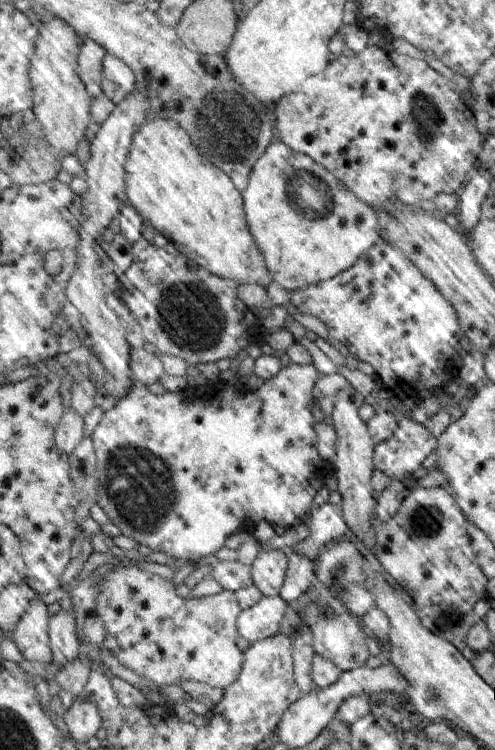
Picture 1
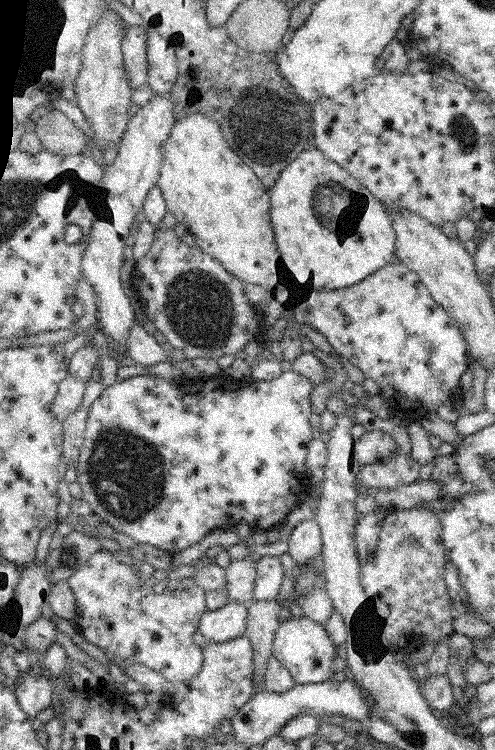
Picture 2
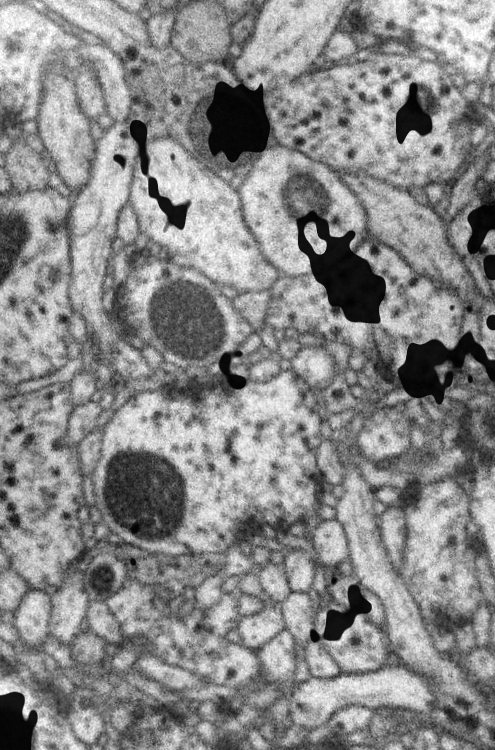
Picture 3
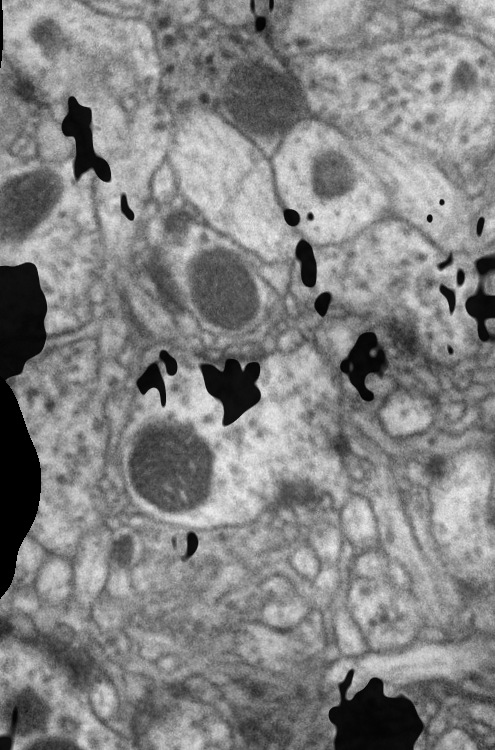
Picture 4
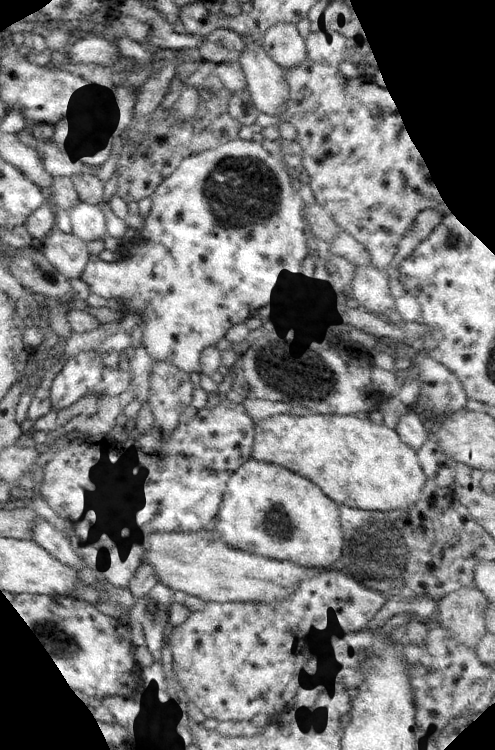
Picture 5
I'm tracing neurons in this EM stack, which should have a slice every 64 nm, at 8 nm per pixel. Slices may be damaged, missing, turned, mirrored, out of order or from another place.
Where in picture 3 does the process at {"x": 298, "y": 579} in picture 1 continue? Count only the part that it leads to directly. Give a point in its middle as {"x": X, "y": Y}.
{"x": 301, "y": 569}

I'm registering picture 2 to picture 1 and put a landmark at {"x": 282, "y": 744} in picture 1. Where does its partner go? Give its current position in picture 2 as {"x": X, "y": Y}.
{"x": 227, "y": 745}

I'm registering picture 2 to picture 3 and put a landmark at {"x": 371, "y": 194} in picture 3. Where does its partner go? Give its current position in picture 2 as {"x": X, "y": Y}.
{"x": 399, "y": 216}

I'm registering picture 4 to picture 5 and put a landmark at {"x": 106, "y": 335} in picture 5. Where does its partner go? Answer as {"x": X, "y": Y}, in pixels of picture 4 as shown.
{"x": 363, "y": 433}

